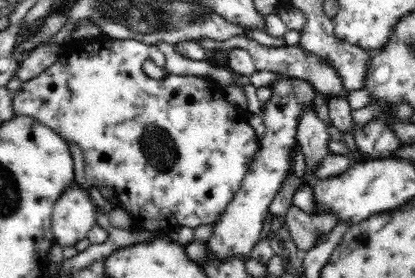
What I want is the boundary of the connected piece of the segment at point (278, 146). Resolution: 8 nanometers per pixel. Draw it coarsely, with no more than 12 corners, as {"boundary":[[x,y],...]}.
{"boundary":[[282,79],[263,103],[265,136],[215,220],[211,260],[250,259],[286,174],[314,88]]}

